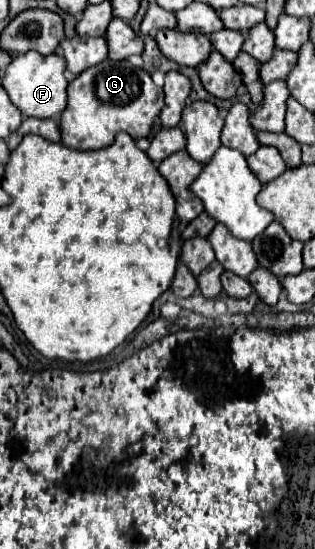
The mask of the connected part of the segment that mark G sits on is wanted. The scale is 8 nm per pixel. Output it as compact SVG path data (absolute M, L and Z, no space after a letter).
M105 59L97 63L95 67L89 67L81 75L77 75L69 87L67 87L67 109L61 115L61 133L63 143L71 149L101 149L107 147L119 131L129 133L133 139L149 135L153 121L159 117L159 111L163 109L163 89L157 87L151 79L151 75L143 69L135 69L129 61L111 61Z

